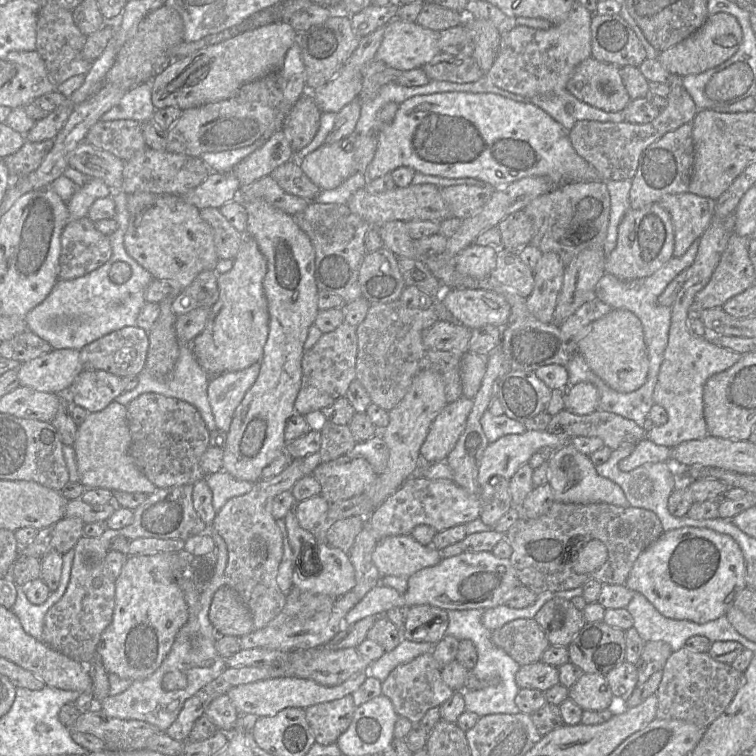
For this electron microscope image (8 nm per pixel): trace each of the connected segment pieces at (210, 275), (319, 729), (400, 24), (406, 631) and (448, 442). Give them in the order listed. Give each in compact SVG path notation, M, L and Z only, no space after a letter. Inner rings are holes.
M205 270L184 288L172 304L176 316L186 314L194 309L209 307L218 300L218 274L215 270Z
M351 694L305 708L305 717L315 742L321 745L335 743L349 727L355 708Z
M398 18L385 26L375 59L401 71L421 68L440 52L438 32Z
M428 604L415 605L405 611L402 639L437 643L446 635L447 626L447 610Z
M462 396L448 403L439 413L420 448L421 458L425 462L446 460L466 427L472 407L472 399Z

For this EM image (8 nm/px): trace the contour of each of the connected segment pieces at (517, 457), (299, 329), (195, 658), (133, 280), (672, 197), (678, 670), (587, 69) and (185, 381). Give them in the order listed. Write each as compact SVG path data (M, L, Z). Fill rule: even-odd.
M528 431L522 434L508 434L489 443L479 464L478 483L480 488L494 476L509 480L531 456L543 447L556 450L571 439L544 431Z
M257 199L243 204L248 214L246 233L256 240L267 262L263 289L268 302L269 334L260 361L259 375L235 409L230 428L226 433L222 470L238 480L255 483L261 479L263 468L285 451L286 422L296 413L294 403L301 388L303 345L319 308L317 304L318 288L315 281L315 250L309 237L299 228L293 216L275 208L268 202Z
M207 526L207 534L213 538L217 547L216 564L212 577L200 593L198 614L191 615L179 629L169 653L154 673L145 679L133 681L125 691L108 695L100 702L100 709L108 717L144 721L165 733L177 718L184 702L227 668L226 659L215 649L219 634L208 614L215 592L225 584L228 550L225 541L212 526Z
M114 191L112 196L116 205L113 218L117 222L117 229L109 235L112 249L110 259L80 278L59 279L50 294L24 318L27 329L47 341L53 350L80 351L102 336L127 326L136 326L137 317L146 302L144 293L153 277L127 253L124 245L124 236L129 224L128 194L124 191ZM116 262L124 262L131 268L131 276L123 284L115 284L109 279L110 269Z
M684 192L663 195L657 202L671 216L674 228L673 257L680 257L695 240L699 240L710 224L715 200Z
M684 646L671 653L662 672L663 676L655 693L658 700L656 719L684 720L700 728L706 728L725 711L744 681L743 672L734 669L731 664L714 660L708 652L695 652Z
M589 57L574 69L566 90L595 108L622 112L631 98L620 77L619 68Z
M190 343L181 344L179 357L176 362L174 371L169 379L156 380L147 369L144 369L138 374L138 384L137 386L129 391L124 392L115 398L115 402L127 406L132 400L144 393L156 393L161 394L166 397L177 398L179 400L185 401L193 405L200 413L207 429L212 432L217 429L215 424L215 419L208 399L208 383L211 376L203 370L199 365Z

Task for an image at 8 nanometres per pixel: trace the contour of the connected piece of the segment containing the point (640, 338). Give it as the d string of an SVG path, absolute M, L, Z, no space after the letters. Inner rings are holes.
M612 309L589 325L578 342L578 351L590 369L609 387L621 393L639 389L647 379L649 359L641 321L625 309Z

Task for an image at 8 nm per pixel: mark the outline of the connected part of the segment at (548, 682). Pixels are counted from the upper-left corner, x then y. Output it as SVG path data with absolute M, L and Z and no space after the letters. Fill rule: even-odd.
M538 661L521 666L515 675L515 681L520 689L538 689L545 692L559 684L559 670Z

